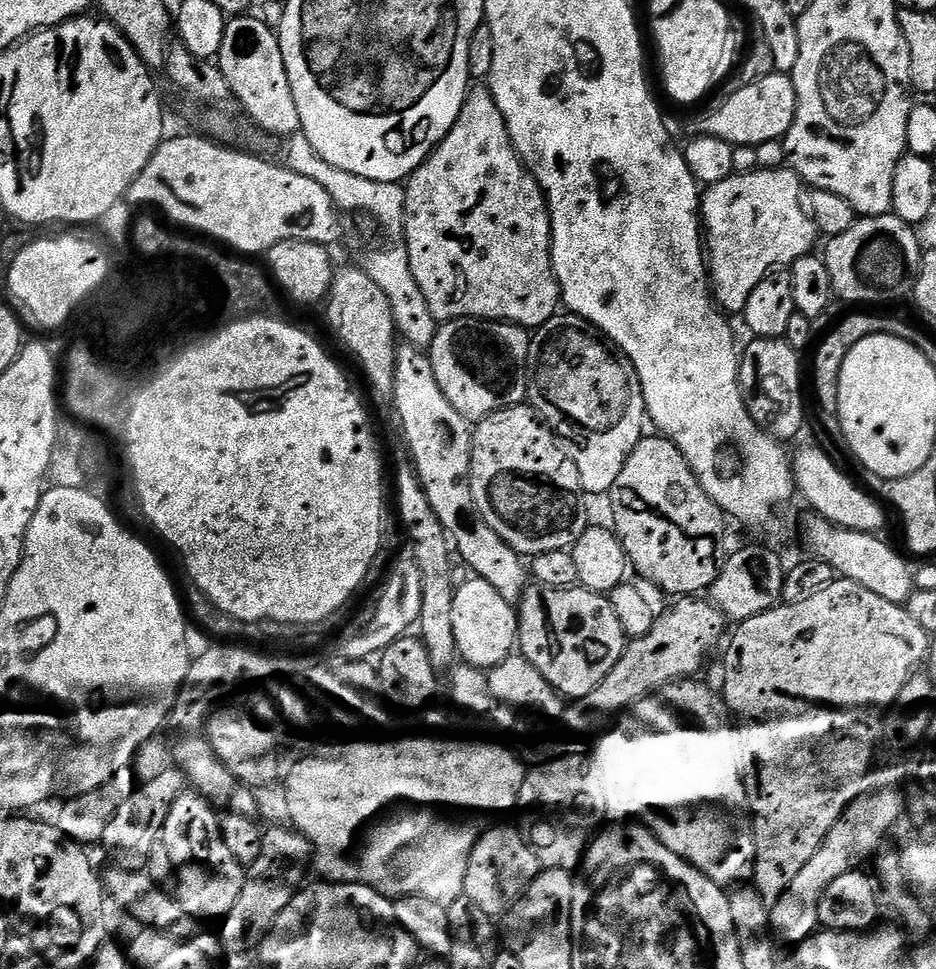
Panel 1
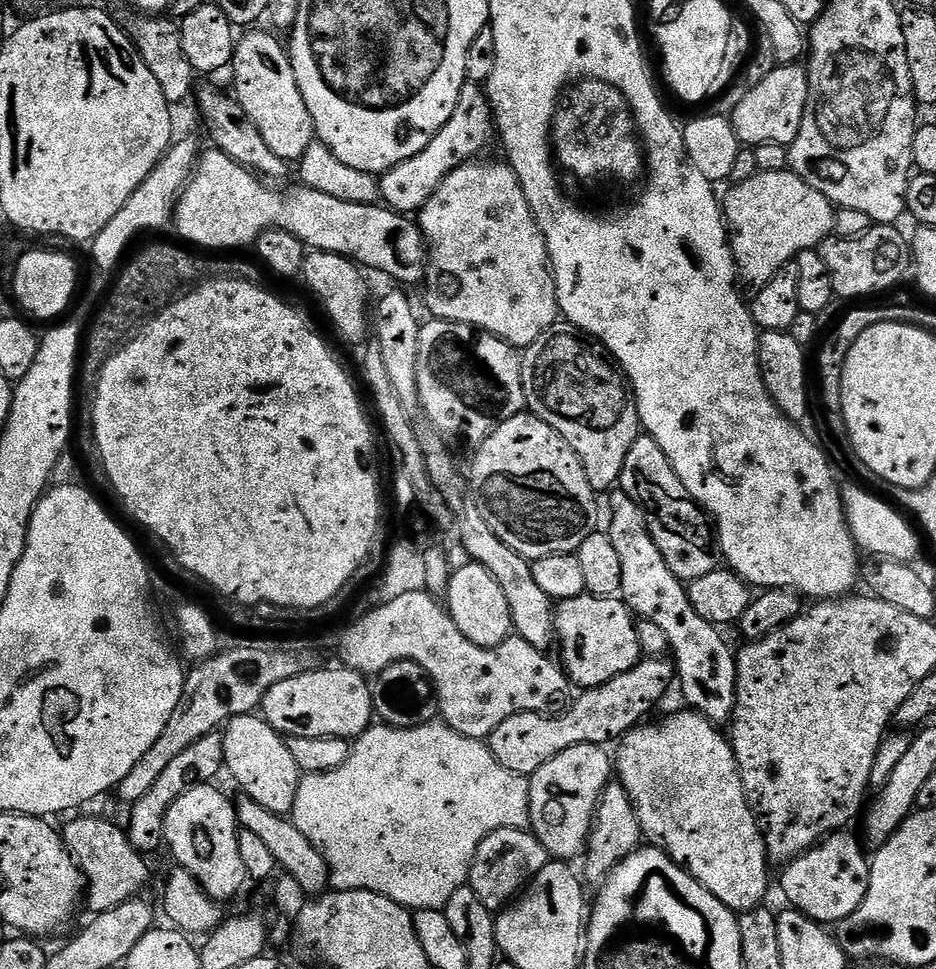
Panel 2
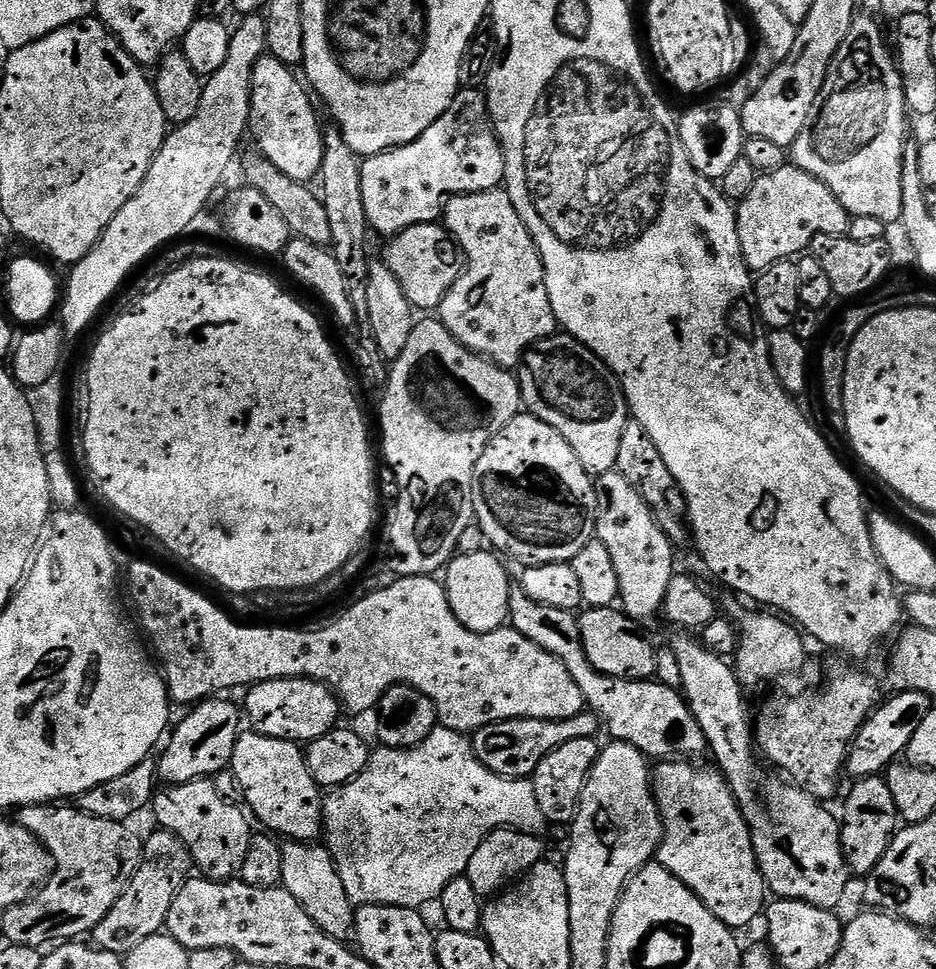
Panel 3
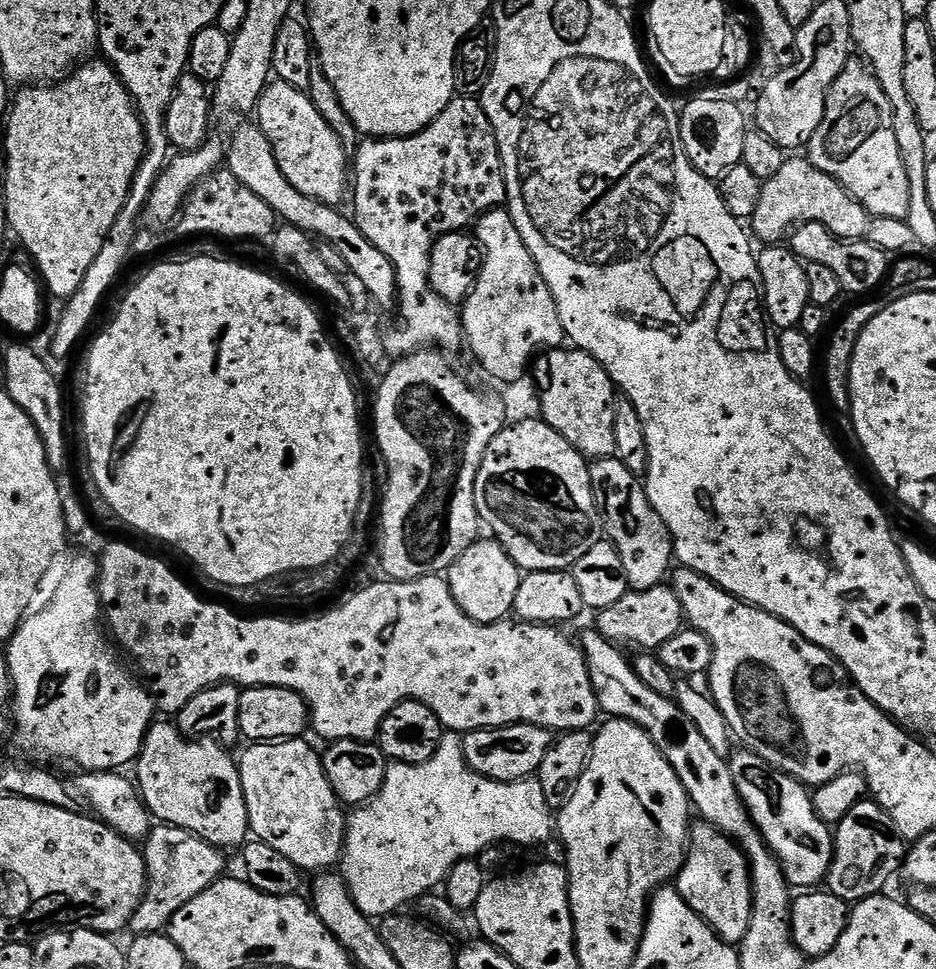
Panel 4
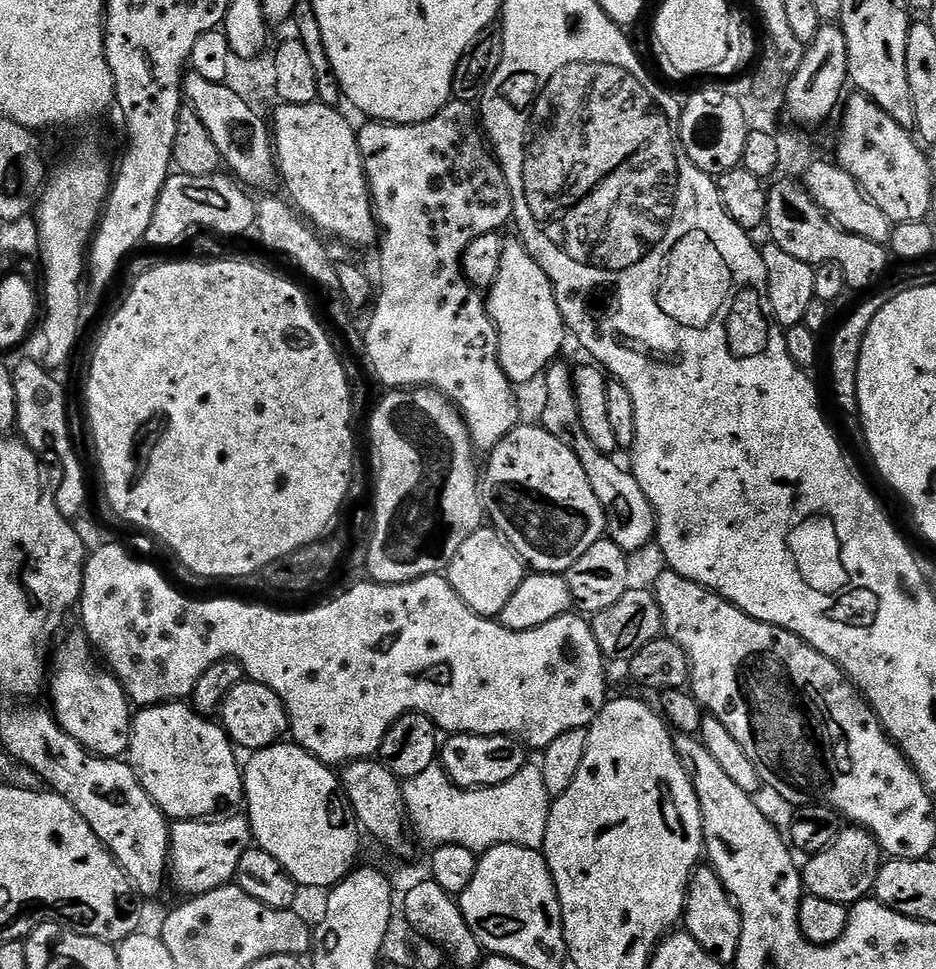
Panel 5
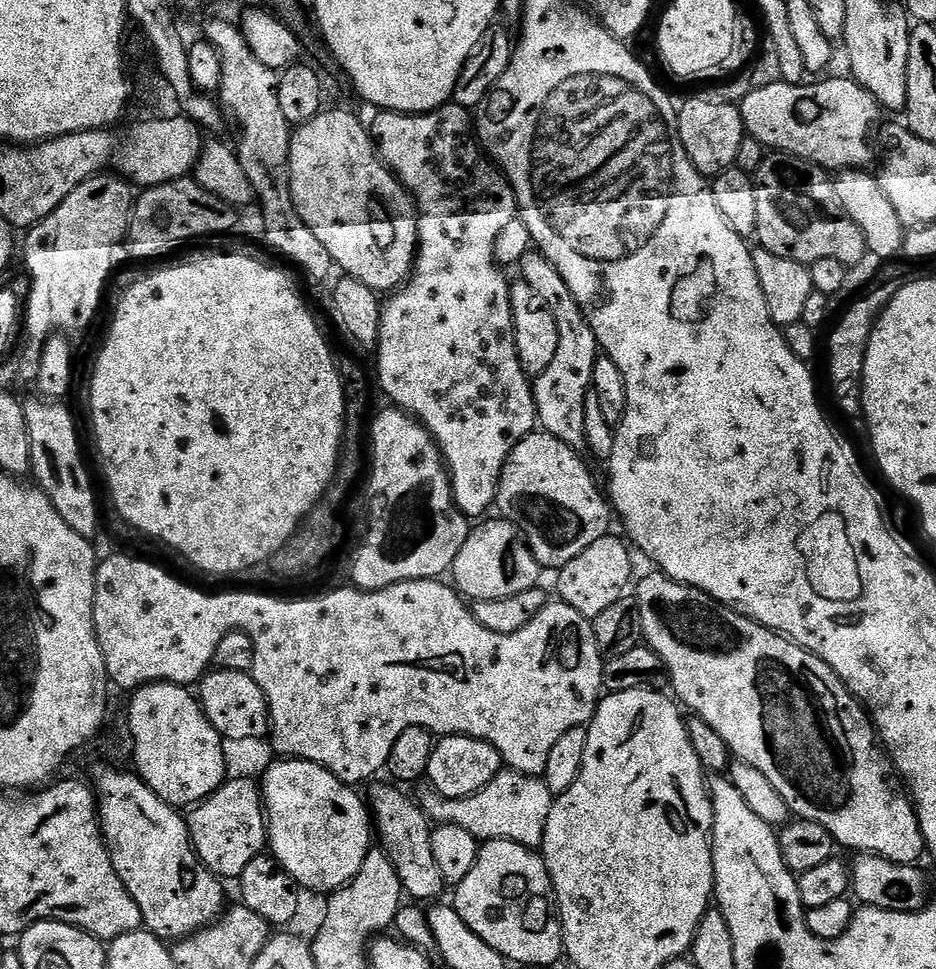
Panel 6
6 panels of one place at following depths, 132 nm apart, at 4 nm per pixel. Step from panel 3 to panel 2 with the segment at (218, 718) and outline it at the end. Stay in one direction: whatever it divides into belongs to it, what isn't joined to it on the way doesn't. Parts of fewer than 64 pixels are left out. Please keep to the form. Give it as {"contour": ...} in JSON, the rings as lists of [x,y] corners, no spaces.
{"contour":[[[219,731],[206,734],[206,738],[198,738],[198,742],[194,742],[186,750],[182,750],[182,754],[178,754],[178,758],[174,758],[174,762],[170,762],[170,766],[166,766],[166,770],[162,770],[162,774],[158,774],[158,782],[154,782],[154,786],[150,786],[150,794],[146,794],[137,804],[131,805],[129,812],[132,813],[128,816],[128,824],[126,823],[128,841],[141,854],[149,854],[148,852],[156,852],[162,848],[164,823],[170,806],[174,806],[177,798],[186,794],[186,790],[194,787],[195,784],[207,784],[215,781],[215,776],[222,772],[223,768],[224,737]]]}

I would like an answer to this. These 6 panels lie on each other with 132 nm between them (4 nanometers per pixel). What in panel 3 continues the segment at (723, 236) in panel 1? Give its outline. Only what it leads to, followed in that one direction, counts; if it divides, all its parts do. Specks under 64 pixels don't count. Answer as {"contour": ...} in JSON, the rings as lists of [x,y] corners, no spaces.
{"contour":[[[785,166],[782,170],[757,175],[753,189],[750,190],[750,194],[746,194],[744,200],[739,201],[734,215],[742,258],[749,270],[756,274],[764,272],[778,262],[807,253],[811,249],[812,239],[818,234],[845,235],[850,223],[848,211],[844,209],[842,202],[838,202],[838,198],[834,198],[829,188],[818,182],[818,178],[806,174],[806,170],[795,166]]]}

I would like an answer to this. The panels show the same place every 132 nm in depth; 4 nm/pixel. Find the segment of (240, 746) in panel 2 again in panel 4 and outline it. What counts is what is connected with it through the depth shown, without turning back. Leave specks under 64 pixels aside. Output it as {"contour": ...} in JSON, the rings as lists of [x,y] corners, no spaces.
{"contour":[[[297,738],[252,742],[247,745],[248,749],[238,756],[238,763],[251,835],[266,842],[266,846],[274,846],[274,850],[278,850],[278,854],[282,854],[282,858],[290,861],[301,873],[320,874],[331,869],[343,853],[346,812],[326,778],[321,753],[315,752],[306,741],[307,739]]]}

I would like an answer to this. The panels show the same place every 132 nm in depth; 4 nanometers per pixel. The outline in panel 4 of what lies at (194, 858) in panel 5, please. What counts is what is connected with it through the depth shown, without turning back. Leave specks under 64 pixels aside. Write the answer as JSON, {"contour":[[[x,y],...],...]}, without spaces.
{"contour":[[[160,824],[149,831],[142,844],[142,855],[146,869],[146,883],[144,886],[144,897],[140,899],[138,910],[132,916],[130,925],[131,931],[136,934],[160,934],[165,931],[182,906],[190,902],[202,890],[206,890],[213,882],[221,879],[226,872],[226,856],[221,849],[214,847],[213,844],[206,843],[205,840],[199,840],[194,834],[190,834],[181,828],[173,828],[171,824]]]}

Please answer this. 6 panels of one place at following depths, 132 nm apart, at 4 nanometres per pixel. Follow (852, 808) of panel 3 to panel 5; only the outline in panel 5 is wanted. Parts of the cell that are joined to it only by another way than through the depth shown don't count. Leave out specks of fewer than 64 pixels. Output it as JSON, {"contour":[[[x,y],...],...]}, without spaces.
{"contour":[[[844,826],[831,846],[815,853],[809,860],[812,861],[802,868],[802,884],[807,895],[851,906],[873,895],[882,853],[880,843],[865,828]]]}

